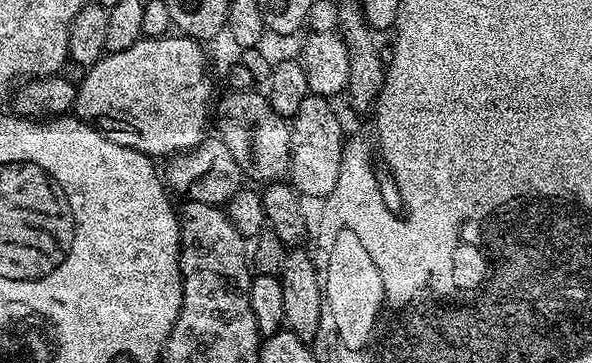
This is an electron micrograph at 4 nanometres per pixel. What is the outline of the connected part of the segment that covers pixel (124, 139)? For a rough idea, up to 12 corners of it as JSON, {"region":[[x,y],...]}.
{"region":[[143,37],[103,55],[73,114],[151,157],[207,138],[203,44]]}

